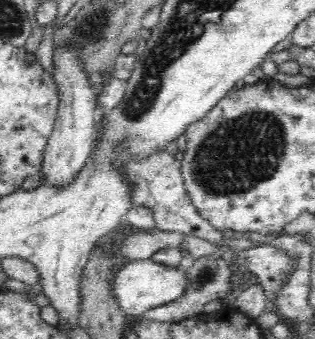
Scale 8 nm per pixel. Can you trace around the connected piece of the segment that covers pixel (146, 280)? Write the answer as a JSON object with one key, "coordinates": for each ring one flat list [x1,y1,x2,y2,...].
{"coordinates":[[151,259,123,262,122,269,118,269,113,280,111,290,117,305,125,314,133,317,140,317,143,311,177,300,187,286,185,266,180,269,172,269]]}

